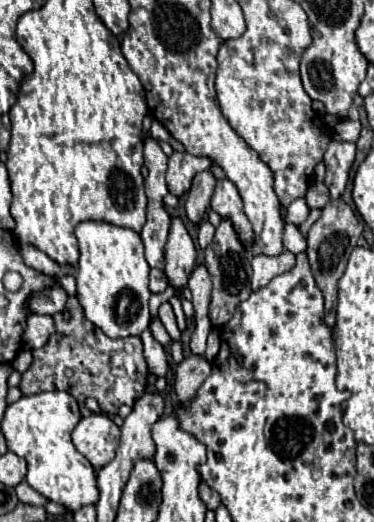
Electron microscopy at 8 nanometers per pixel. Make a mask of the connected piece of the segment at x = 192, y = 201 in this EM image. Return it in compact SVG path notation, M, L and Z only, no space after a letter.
M208 170L194 176L192 186L186 194L186 216L192 224L198 224L204 218L214 194L214 182L216 178Z

